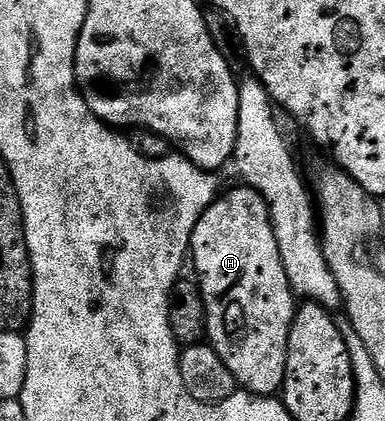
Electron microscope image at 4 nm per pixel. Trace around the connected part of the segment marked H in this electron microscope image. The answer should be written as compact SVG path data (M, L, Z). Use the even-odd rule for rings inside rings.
M240 186L233 188L229 193L218 195L213 201L213 205L198 218L196 226L193 227L191 237L191 268L197 271L195 275L196 283L201 290L203 306L205 307L205 330L208 343L219 354L223 360L223 366L231 370L231 374L237 379L238 385L244 391L252 392L255 396L276 397L285 387L285 371L287 370L287 354L289 353L289 335L291 334L291 325L293 317L297 315L298 305L295 303L295 295L289 288L287 274L283 270L283 262L279 258L279 246L275 242L275 230L269 217L269 203L264 200L253 188Z

